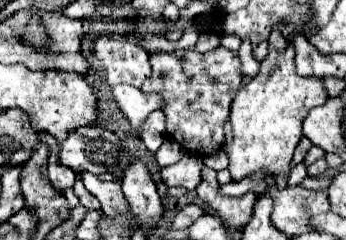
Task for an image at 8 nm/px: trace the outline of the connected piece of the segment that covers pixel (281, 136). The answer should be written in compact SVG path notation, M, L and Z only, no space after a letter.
M279 23L279 27L275 27L275 31L271 31L269 37L269 55L263 59L259 73L253 77L251 83L243 85L237 93L237 97L233 99L231 105L231 125L233 125L233 145L225 147L231 163L229 163L229 173L233 177L233 181L241 181L243 177L251 175L253 171L259 169L269 169L275 173L277 183L283 187L287 183L289 177L289 165L291 165L291 157L293 151L301 139L301 123L307 117L307 111L311 111L311 107L319 107L323 105L329 95L323 87L323 79L315 79L315 77L299 77L295 71L295 51L291 47L291 43L281 35L283 25Z

